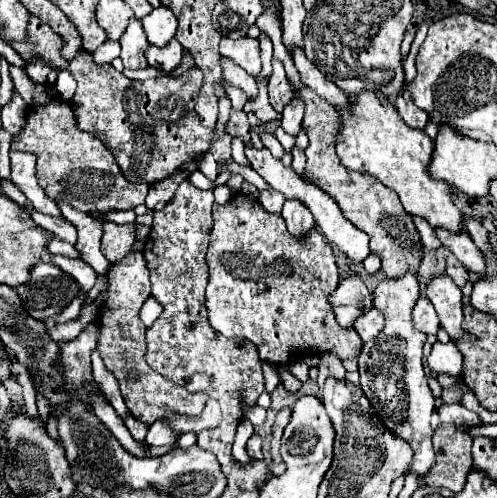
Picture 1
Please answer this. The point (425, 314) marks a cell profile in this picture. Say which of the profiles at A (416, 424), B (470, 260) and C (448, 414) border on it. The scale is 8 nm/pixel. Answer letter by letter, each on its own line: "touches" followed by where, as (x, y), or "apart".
A: touches (412, 320)
B: apart
C: apart

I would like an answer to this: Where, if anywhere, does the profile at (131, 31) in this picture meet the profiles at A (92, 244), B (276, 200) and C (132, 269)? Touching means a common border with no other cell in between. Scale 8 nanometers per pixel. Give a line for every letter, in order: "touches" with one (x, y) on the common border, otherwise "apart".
A: apart
B: apart
C: apart

